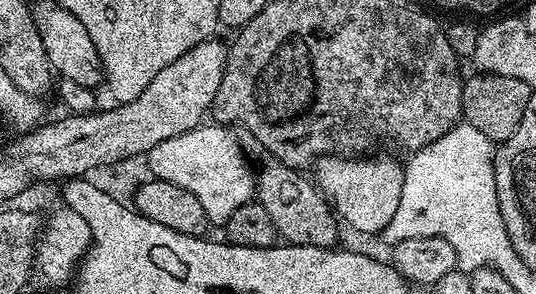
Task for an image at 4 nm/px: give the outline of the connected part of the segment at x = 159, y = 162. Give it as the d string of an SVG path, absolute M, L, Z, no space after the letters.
M207 122L185 134L177 134L177 138L161 142L145 156L152 177L189 190L201 202L208 221L219 226L226 225L229 214L233 214L237 206L252 203L255 196L253 168L247 165L248 157L240 148L238 139L227 132L230 131L226 127Z

